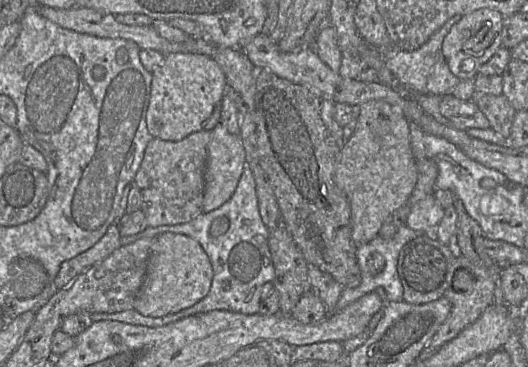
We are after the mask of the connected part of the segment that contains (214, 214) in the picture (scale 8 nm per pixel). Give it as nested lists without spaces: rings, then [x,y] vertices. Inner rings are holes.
[[[245,166],[232,197],[219,208],[210,212],[203,212],[187,223],[156,227],[148,226],[140,233],[126,237],[121,236],[121,244],[129,244],[141,238],[156,238],[164,232],[184,234],[200,243],[207,253],[213,268],[213,280],[208,294],[193,306],[162,317],[144,316],[137,310],[130,309],[115,313],[93,313],[91,314],[93,322],[113,320],[147,327],[159,327],[213,310],[228,310],[247,315],[259,312],[263,285],[273,281],[275,268],[269,249],[270,230],[261,218],[256,183],[254,175],[248,166]],[[220,217],[229,219],[228,230],[218,236],[212,236],[210,234],[211,224],[216,218]]]

